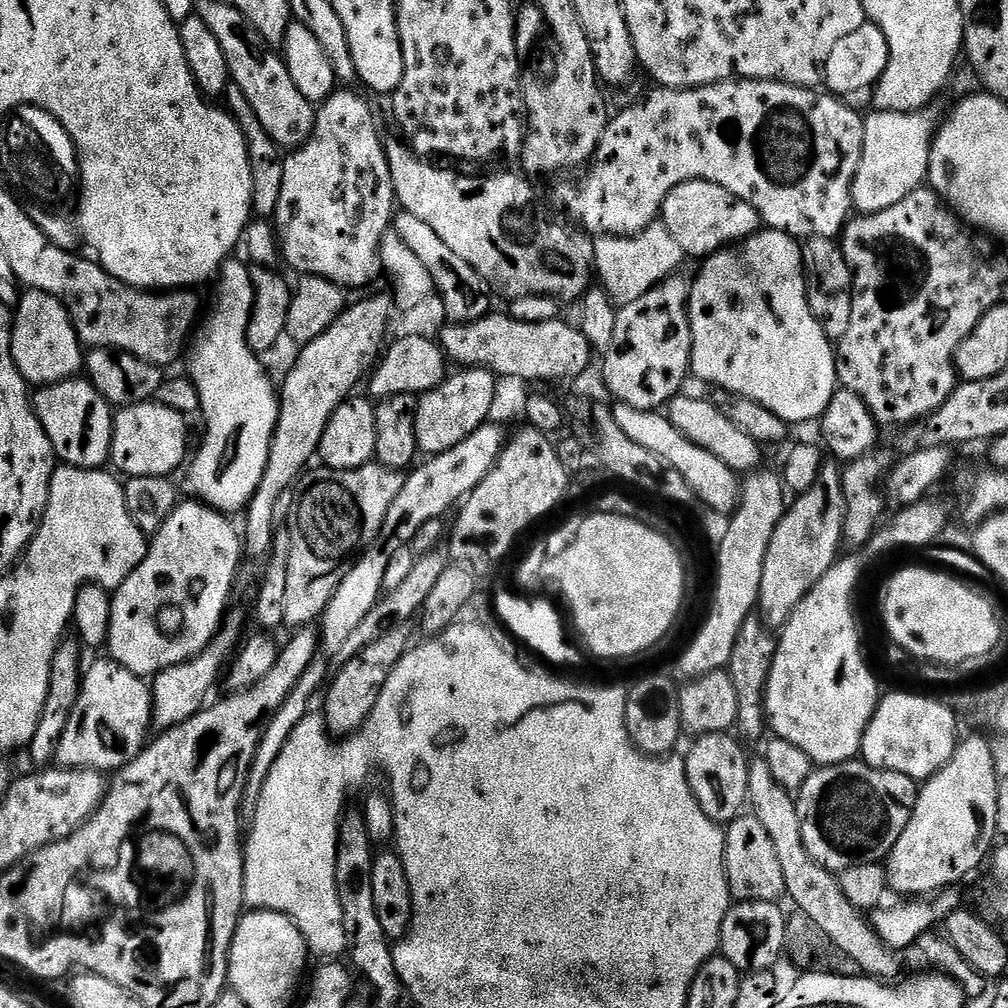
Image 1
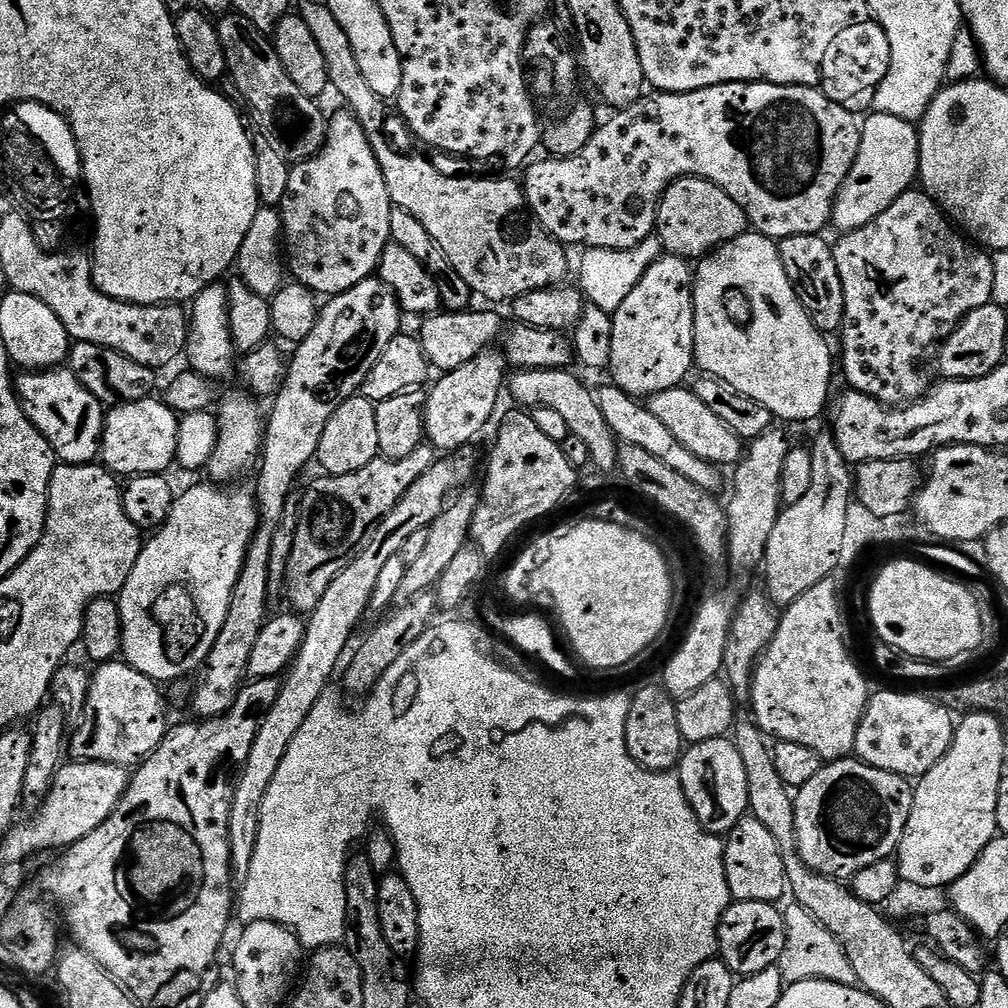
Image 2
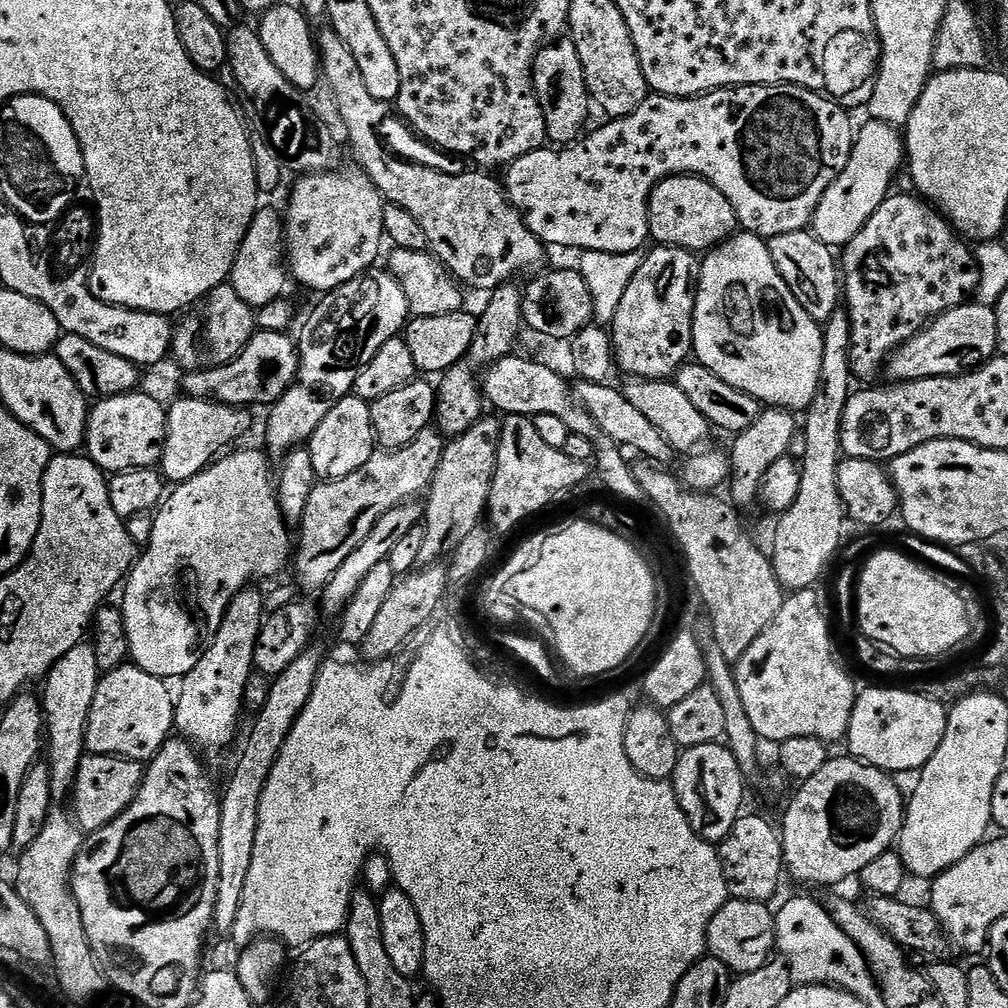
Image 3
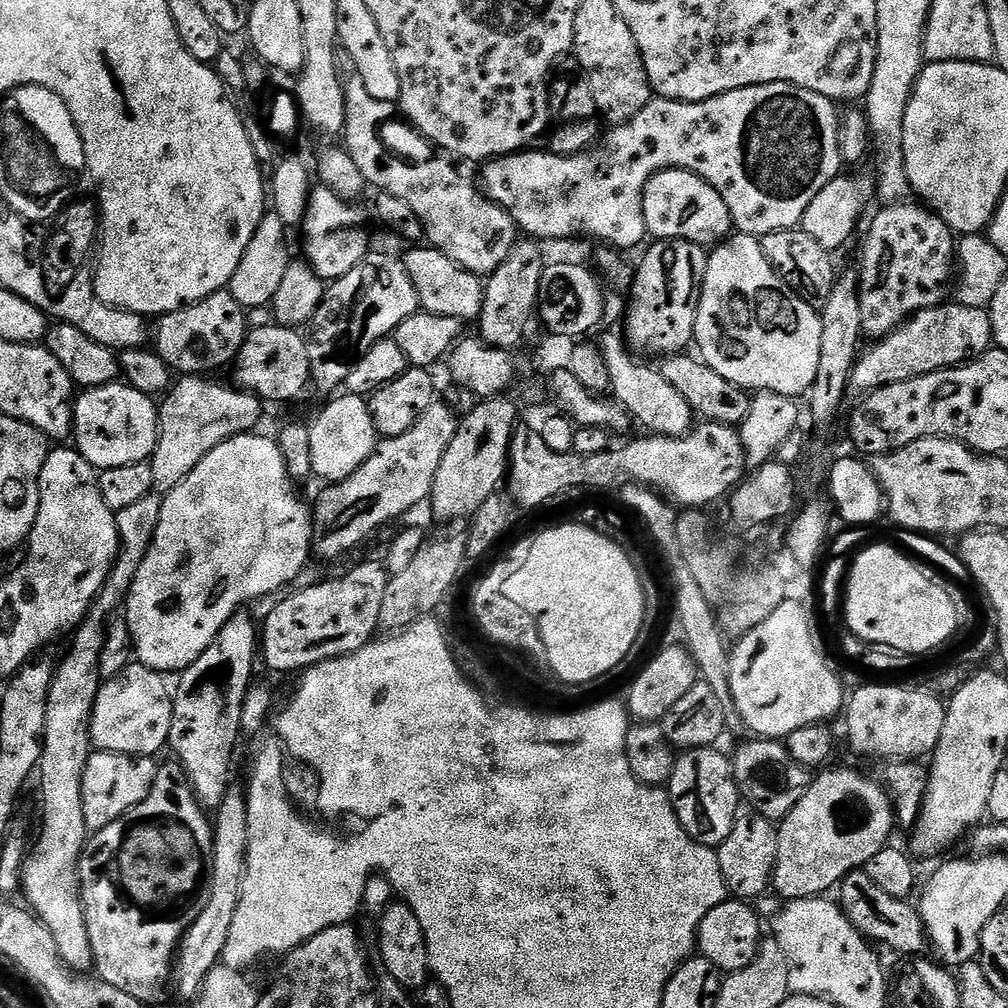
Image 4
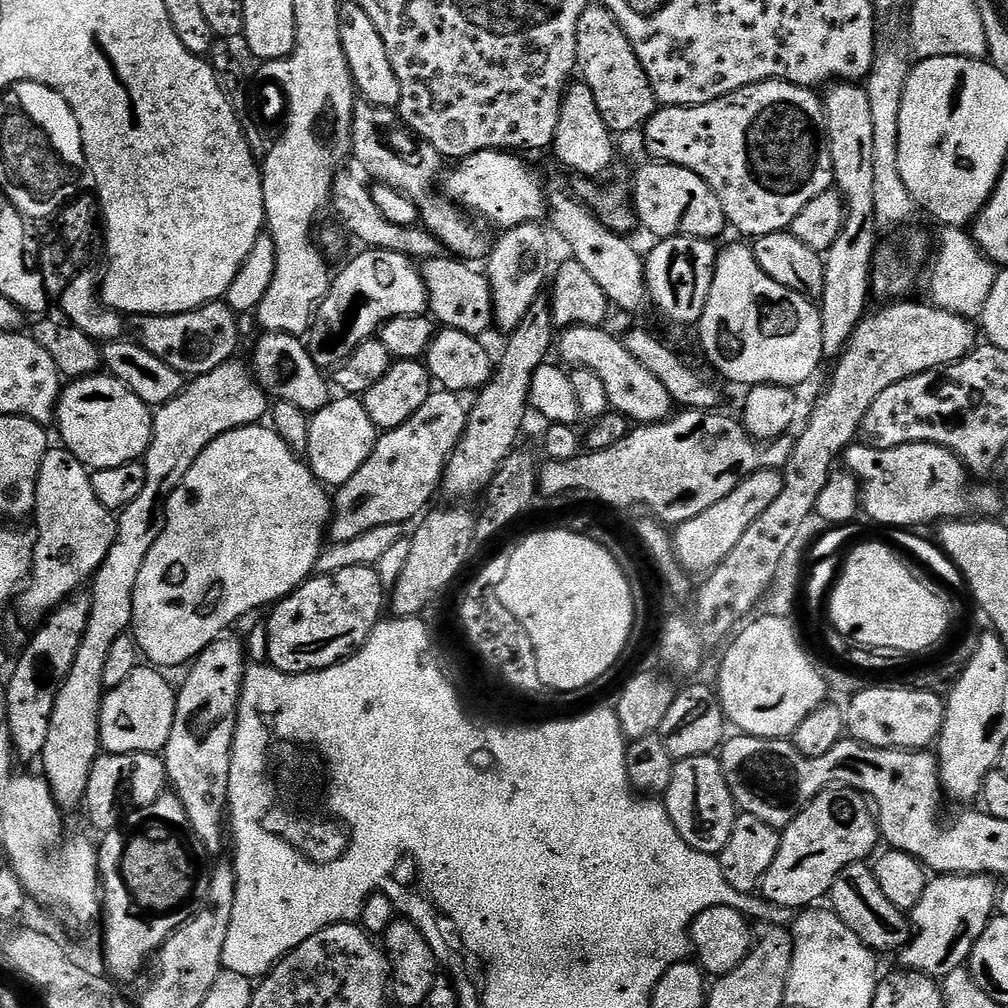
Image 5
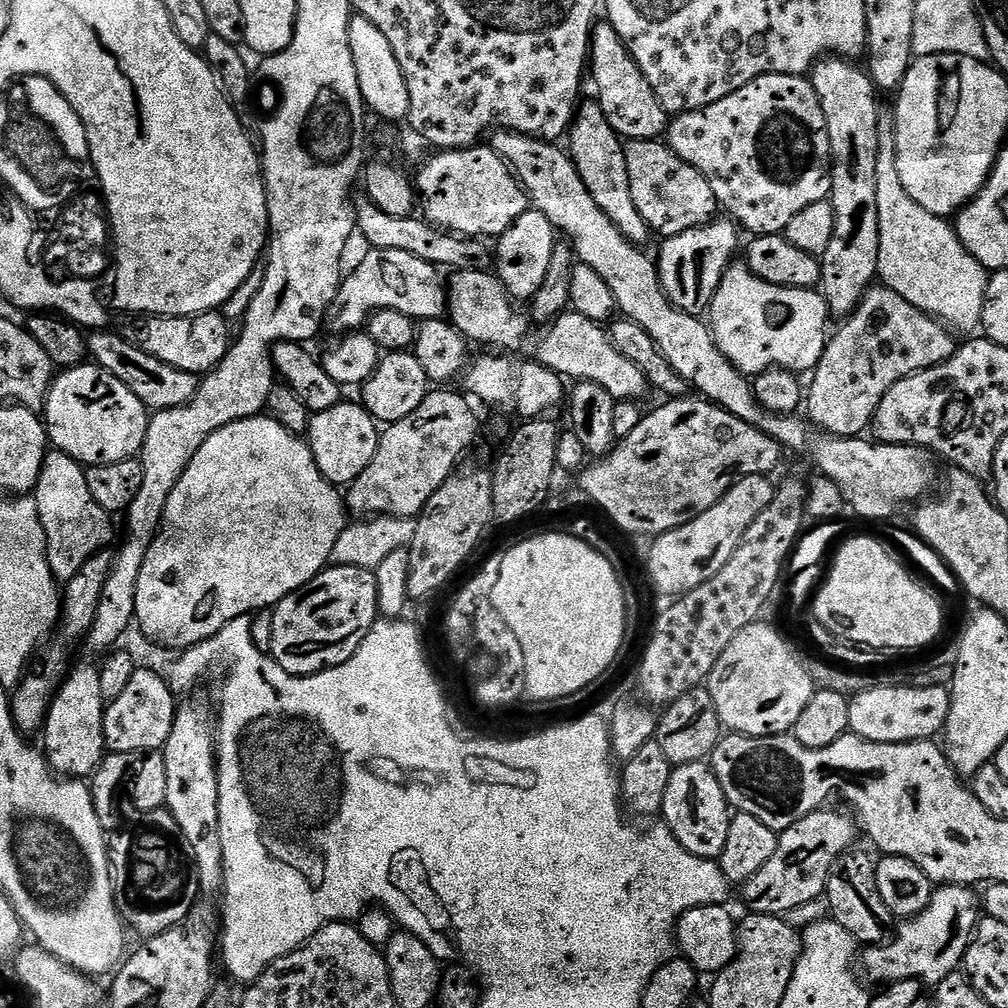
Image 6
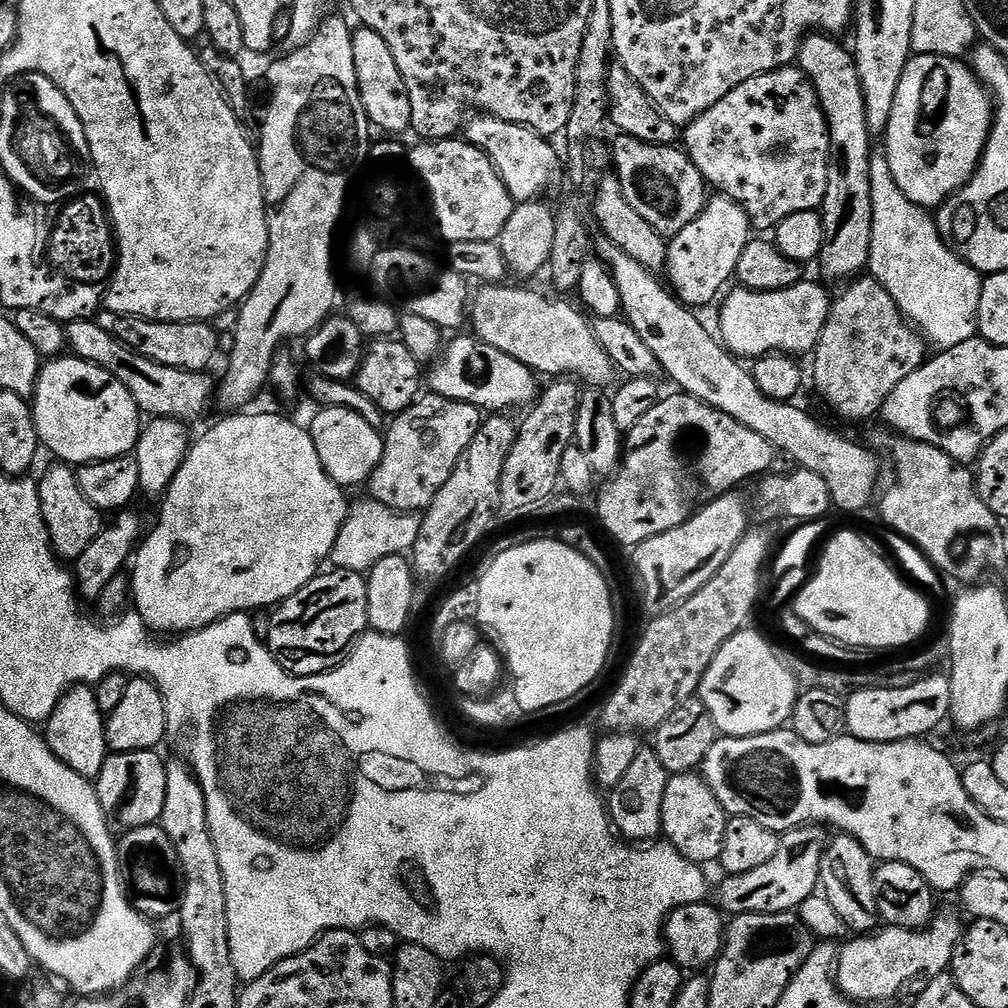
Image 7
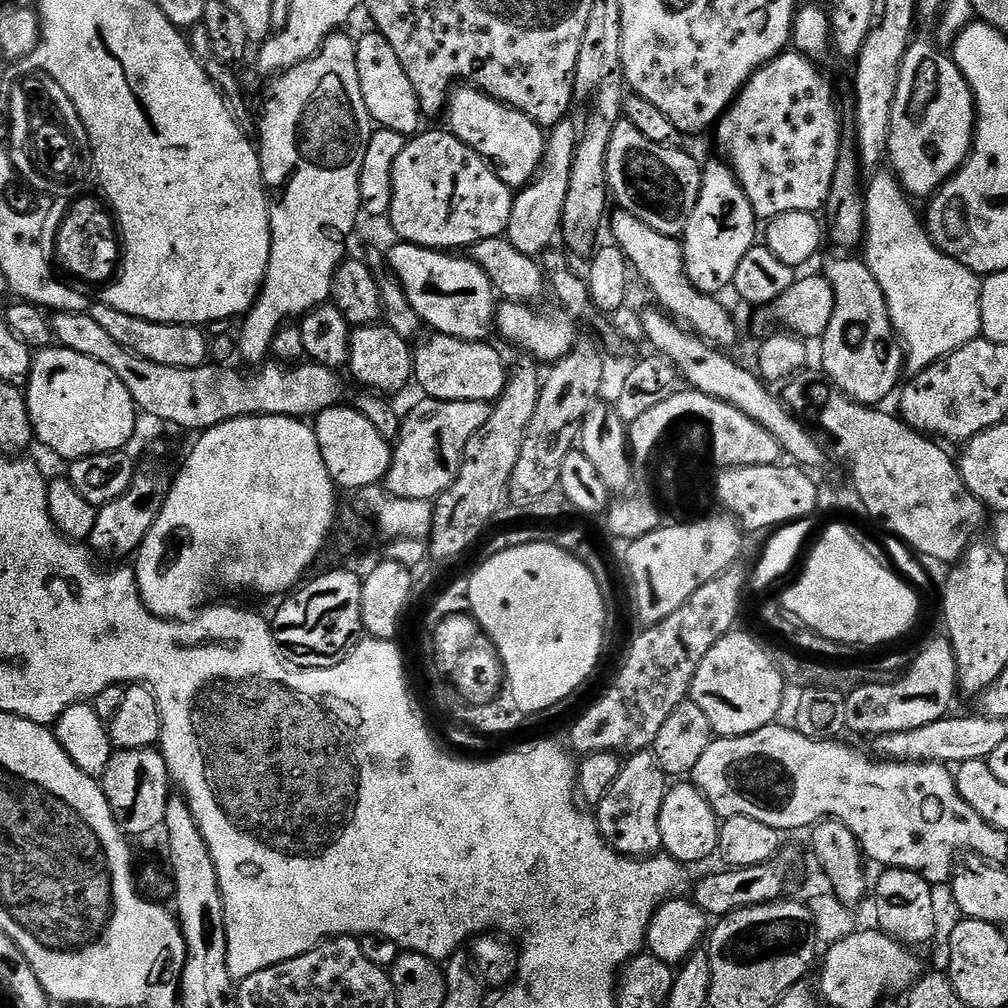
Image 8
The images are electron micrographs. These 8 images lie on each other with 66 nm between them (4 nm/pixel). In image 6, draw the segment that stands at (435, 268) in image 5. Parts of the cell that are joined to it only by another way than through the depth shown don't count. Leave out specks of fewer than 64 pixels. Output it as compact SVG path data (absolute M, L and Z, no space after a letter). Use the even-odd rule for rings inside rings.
M456 270L451 276L446 288L446 312L452 327L457 328L465 340L473 345L493 344L496 347L493 349L508 350L504 348L516 348L527 338L529 317L525 313L524 317L516 309L519 307L509 296L499 276L488 270L482 272Z

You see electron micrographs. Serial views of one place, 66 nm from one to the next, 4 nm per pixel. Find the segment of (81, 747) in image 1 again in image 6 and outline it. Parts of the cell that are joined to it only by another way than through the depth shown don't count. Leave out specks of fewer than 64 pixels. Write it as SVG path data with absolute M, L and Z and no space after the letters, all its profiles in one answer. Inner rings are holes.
M144 666L137 667L130 686L107 705L104 713L104 742L109 753L160 752L176 727L177 693L171 683Z

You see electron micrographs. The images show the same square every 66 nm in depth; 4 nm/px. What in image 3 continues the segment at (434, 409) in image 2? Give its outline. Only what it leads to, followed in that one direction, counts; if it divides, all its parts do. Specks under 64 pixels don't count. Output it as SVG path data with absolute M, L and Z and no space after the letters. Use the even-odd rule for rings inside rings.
M512 282L501 284L489 295L492 297L489 298L484 313L479 313L476 336L472 339L467 356L439 377L434 424L445 437L461 436L466 430L470 430L470 426L474 426L474 422L481 420L486 412L486 401L482 391L482 380L478 373L491 368L502 358L513 355L517 351L516 343L520 340L520 328L525 327L522 312L524 293L514 285L515 283Z

